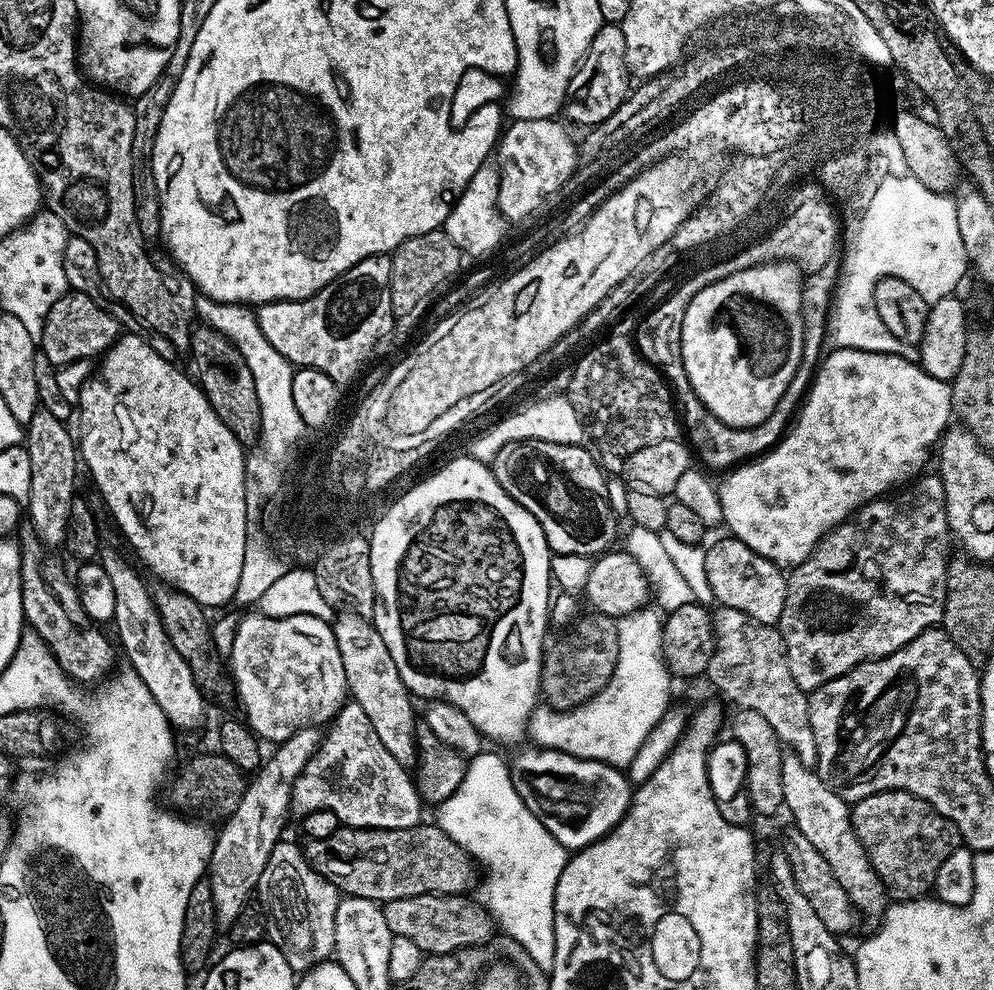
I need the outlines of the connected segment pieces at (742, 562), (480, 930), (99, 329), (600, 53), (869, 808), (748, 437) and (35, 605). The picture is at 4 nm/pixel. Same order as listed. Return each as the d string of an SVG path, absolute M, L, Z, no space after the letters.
M727 538L717 544L707 545L706 578L710 578L710 590L715 603L725 608L742 610L750 618L763 624L779 625L782 606L786 606L788 581L780 565L762 558L741 540Z
M422 894L414 898L398 898L383 905L386 926L393 936L410 938L420 951L433 956L456 952L460 948L479 948L487 945L494 932L492 915L471 895L439 896Z
M69 290L62 298L58 298L58 302L54 302L54 306L50 306L50 314L46 314L38 348L46 354L46 358L50 358L52 364L59 366L103 357L121 335L120 321L113 318L105 308L98 306L94 298Z
M605 22L592 40L592 45L584 53L584 59L576 65L576 72L568 82L562 107L563 119L569 125L601 124L603 120L610 118L610 114L614 114L620 102L628 97L630 91L628 80L630 81L630 73L624 66L622 30L619 23Z
M909 792L870 794L866 798L855 801L851 805L851 810L852 825L866 850L876 877L884 883L887 895L896 902L927 897L933 891L938 866L942 866L942 862L946 862L946 858L950 858L950 854L954 854L954 850L962 844L958 826L954 826L950 818L938 814L934 806L930 806L922 798Z
M835 267L833 269L820 268L817 272L812 272L809 276L807 273L803 277L800 285L800 301L804 319L804 337L802 338L800 365L794 378L790 378L790 382L786 386L786 394L782 394L782 398L778 398L778 406L774 406L770 418L766 418L753 428L726 426L726 422L722 422L722 418L714 418L714 414L710 414L710 410L706 410L702 398L698 398L698 394L694 394L694 390L690 386L690 378L686 374L686 366L682 362L682 352L676 352L676 336L668 336L668 340L672 340L672 344L668 344L668 348L672 348L672 352L668 352L668 360L664 360L664 364L668 364L668 373L664 378L672 390L683 435L686 437L695 459L697 456L701 460L699 463L705 469L731 470L749 460L754 460L756 457L764 455L768 449L776 447L787 433L802 401L807 397L808 389L812 386L817 367L822 359L823 342L826 337L826 329L830 324L830 309L834 303L837 279L838 272Z
M31 530L25 532L25 536L19 537L18 540L22 549L20 577L25 621L31 631L39 634L48 643L48 649L52 651L70 680L75 680L81 686L99 685L117 667L116 656L112 653L113 641L108 641L96 629L99 627L82 610L82 602L73 577L69 573L67 576L66 573L60 572L56 564L44 564L43 558L40 557L40 539Z

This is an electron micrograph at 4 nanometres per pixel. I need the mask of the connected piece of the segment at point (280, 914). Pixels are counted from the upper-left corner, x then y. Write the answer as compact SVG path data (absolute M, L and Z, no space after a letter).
M284 838L274 846L255 895L268 916L267 939L282 950L282 958L286 958L293 972L309 972L335 953L334 918L341 897L335 886L312 869L299 843L291 844Z

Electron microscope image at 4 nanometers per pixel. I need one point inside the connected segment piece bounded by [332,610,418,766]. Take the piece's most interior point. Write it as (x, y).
(373, 680)

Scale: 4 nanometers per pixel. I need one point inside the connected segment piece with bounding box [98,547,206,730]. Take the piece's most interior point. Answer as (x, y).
(139, 627)

